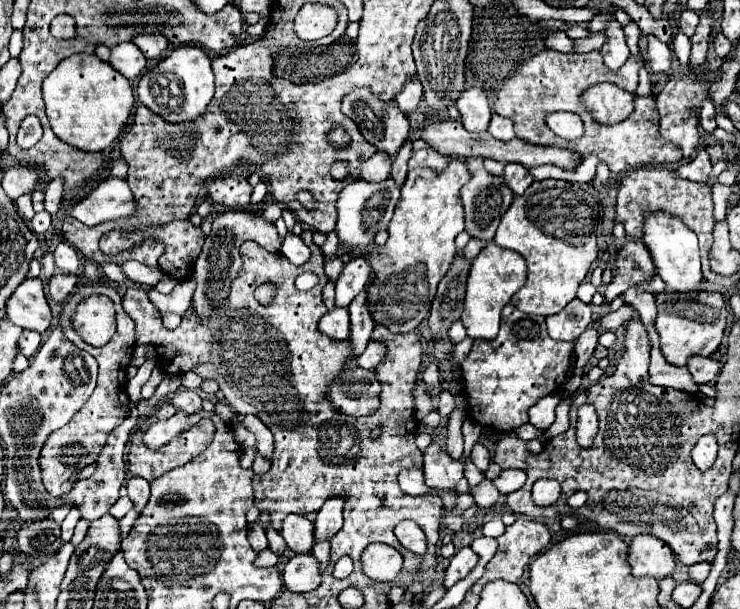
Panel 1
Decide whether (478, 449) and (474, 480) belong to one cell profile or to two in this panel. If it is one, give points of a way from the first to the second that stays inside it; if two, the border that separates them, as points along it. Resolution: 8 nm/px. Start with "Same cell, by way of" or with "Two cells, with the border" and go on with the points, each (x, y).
Two cells, with the border (470, 459), (473, 461), (473, 464), (475, 464), (475, 466), (477, 466), (477, 468), (481, 470), (481, 472), (485, 473)

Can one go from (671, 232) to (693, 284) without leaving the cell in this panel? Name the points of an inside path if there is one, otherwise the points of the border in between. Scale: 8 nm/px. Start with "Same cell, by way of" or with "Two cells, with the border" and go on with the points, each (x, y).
Same cell, by way of (681, 258)

